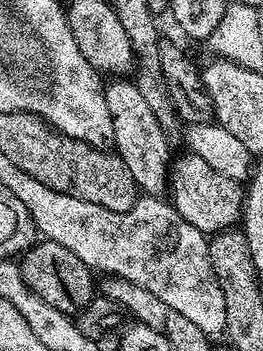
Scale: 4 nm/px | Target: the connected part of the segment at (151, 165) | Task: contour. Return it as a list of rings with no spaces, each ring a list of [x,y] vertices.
[[[132,79],[109,80],[104,98],[112,116],[111,140],[116,141],[115,152],[120,154],[130,175],[145,194],[163,194],[163,189],[165,192],[170,185],[170,156],[168,157],[167,145],[169,142],[166,140],[164,128],[160,126],[158,119],[154,119],[154,111],[150,111],[150,103],[146,103],[142,91],[138,91],[136,82]]]

